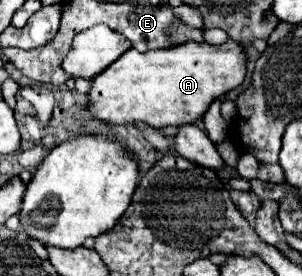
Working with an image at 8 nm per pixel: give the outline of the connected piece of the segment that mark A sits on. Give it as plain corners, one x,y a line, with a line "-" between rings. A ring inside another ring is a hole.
226,40
222,46
212,46
206,42
186,42
180,46
144,53
130,48
114,64
110,64
102,74
98,74
92,80
92,90
88,94
90,112
98,120
114,122
114,124
144,122
152,128
192,124
206,114
212,102
224,100
230,90
238,88
246,80
246,62
248,56
244,52
244,46
234,40

